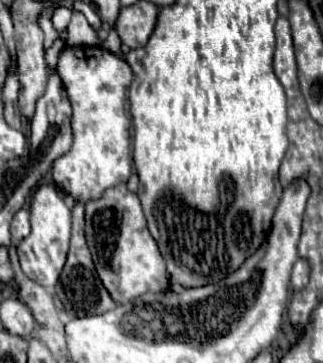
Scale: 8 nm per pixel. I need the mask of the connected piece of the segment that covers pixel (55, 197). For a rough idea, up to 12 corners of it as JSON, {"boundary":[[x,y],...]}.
{"boundary":[[53,186],[31,200],[23,272],[55,286],[65,266],[71,210]]}

